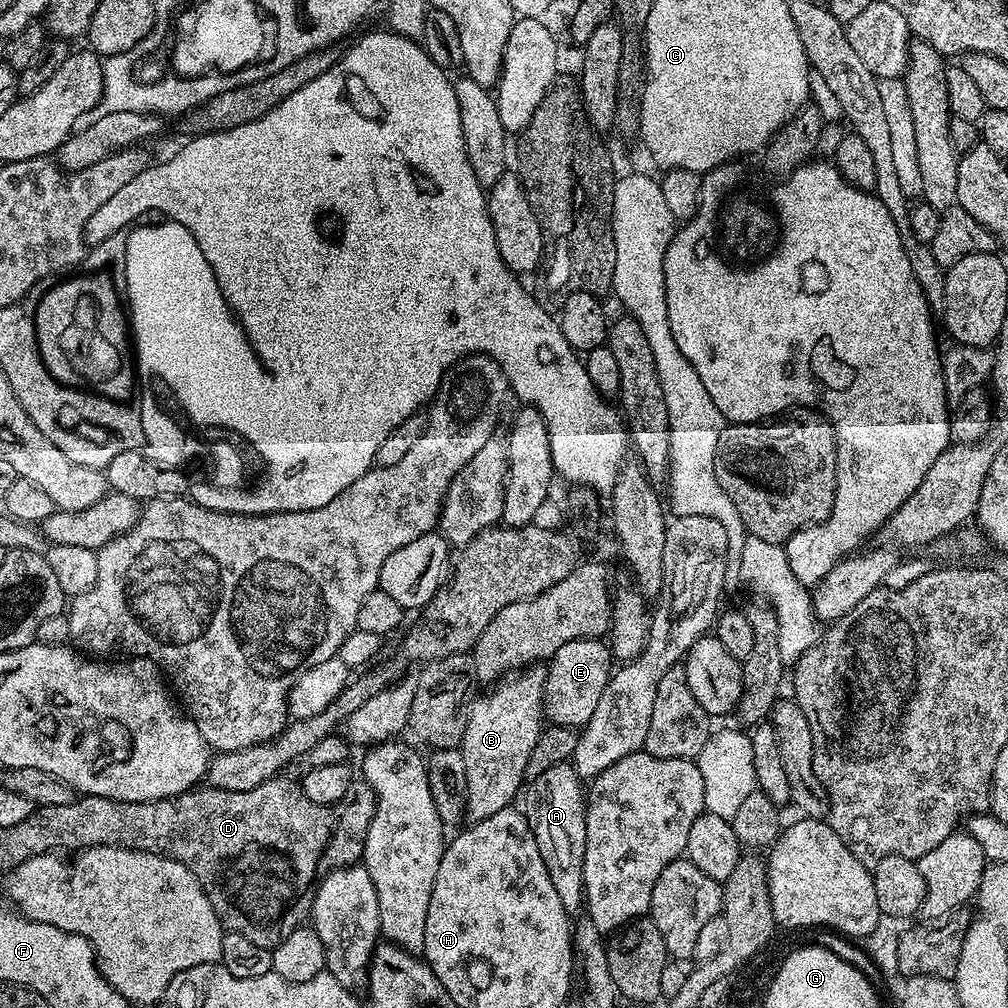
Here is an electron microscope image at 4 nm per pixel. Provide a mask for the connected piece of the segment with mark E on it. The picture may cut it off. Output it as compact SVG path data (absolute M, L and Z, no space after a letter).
M589 638L586 640L575 640L566 642L547 661L544 673L544 715L553 725L561 728L575 728L577 730L584 727L586 722L590 722L590 717L594 714L599 700L602 698L602 690L606 690L606 682L612 677L614 671L614 657L612 649L603 639Z

